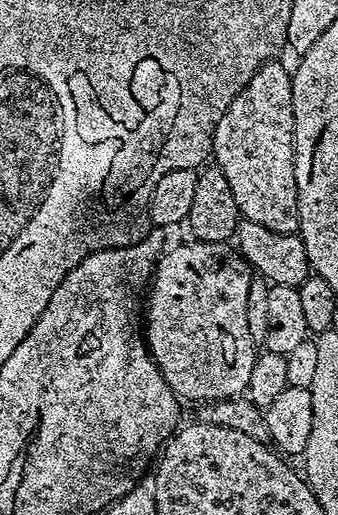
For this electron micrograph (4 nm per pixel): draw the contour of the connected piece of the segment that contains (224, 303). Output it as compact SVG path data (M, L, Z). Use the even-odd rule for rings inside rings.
M188 242L170 251L168 248L153 268L147 288L149 303L147 299L143 311L143 338L163 381L167 381L178 400L194 399L194 404L200 405L216 399L236 399L248 392L251 365L255 365L259 354L247 327L248 290L255 275L229 243Z

